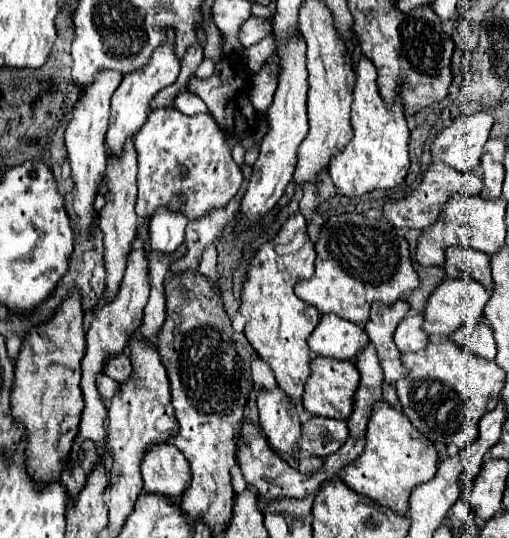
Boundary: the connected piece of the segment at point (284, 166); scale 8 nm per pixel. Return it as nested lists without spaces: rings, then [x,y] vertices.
[[[300,32],[294,36],[276,38],[278,44],[278,60],[280,60],[280,76],[278,88],[274,92],[274,100],[266,112],[268,116],[268,132],[260,144],[260,154],[254,164],[254,172],[250,178],[250,186],[246,196],[242,198],[240,214],[248,220],[258,220],[262,214],[274,208],[280,200],[284,188],[292,180],[296,168],[298,146],[308,134],[308,118],[306,118],[306,94],[308,94],[308,70],[306,70],[306,42],[302,40]]]

